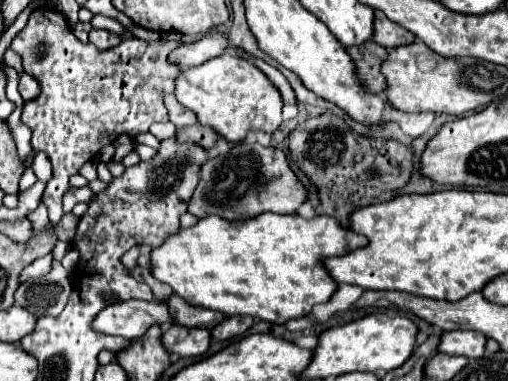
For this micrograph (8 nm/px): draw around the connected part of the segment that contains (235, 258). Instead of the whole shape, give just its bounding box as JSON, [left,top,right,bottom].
[150,213,368,323]

